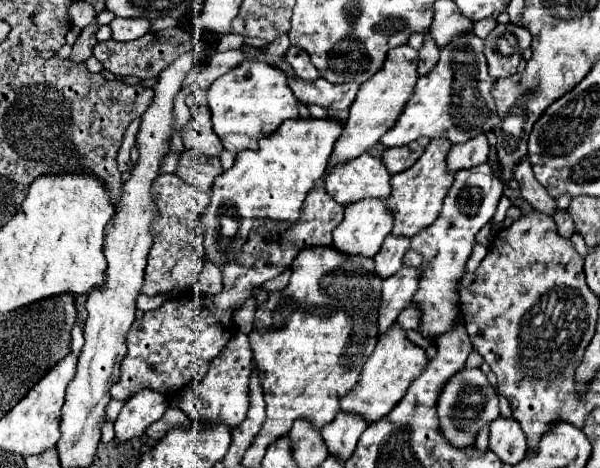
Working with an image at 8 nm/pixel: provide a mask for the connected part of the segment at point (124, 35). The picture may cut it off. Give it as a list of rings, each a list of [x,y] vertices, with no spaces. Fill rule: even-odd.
[[[115,17],[111,23],[111,31],[113,31],[115,41],[133,41],[151,31],[151,21],[149,19],[117,19]]]

